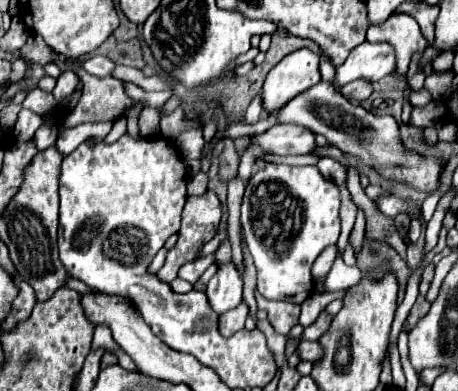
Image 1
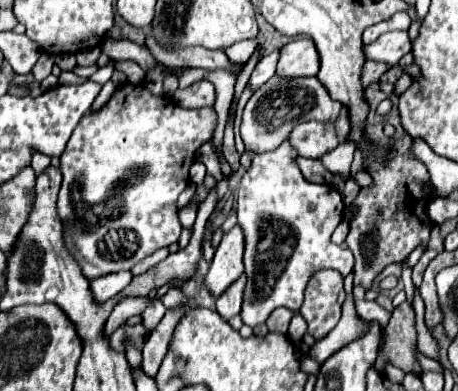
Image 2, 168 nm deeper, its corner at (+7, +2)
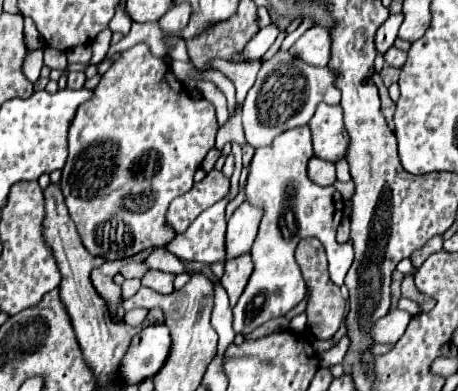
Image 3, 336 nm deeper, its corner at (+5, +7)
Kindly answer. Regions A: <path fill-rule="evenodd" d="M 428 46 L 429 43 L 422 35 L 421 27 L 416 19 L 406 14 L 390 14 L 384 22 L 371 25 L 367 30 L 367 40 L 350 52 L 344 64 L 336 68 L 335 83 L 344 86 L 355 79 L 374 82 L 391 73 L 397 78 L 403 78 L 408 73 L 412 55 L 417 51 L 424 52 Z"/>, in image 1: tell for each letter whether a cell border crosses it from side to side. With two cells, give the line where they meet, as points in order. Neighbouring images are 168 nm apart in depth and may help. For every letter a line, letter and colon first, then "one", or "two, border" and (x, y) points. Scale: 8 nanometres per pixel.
A: two, border (367, 40), (371, 42), (386, 41), (392, 47), (396, 59), (395, 73)

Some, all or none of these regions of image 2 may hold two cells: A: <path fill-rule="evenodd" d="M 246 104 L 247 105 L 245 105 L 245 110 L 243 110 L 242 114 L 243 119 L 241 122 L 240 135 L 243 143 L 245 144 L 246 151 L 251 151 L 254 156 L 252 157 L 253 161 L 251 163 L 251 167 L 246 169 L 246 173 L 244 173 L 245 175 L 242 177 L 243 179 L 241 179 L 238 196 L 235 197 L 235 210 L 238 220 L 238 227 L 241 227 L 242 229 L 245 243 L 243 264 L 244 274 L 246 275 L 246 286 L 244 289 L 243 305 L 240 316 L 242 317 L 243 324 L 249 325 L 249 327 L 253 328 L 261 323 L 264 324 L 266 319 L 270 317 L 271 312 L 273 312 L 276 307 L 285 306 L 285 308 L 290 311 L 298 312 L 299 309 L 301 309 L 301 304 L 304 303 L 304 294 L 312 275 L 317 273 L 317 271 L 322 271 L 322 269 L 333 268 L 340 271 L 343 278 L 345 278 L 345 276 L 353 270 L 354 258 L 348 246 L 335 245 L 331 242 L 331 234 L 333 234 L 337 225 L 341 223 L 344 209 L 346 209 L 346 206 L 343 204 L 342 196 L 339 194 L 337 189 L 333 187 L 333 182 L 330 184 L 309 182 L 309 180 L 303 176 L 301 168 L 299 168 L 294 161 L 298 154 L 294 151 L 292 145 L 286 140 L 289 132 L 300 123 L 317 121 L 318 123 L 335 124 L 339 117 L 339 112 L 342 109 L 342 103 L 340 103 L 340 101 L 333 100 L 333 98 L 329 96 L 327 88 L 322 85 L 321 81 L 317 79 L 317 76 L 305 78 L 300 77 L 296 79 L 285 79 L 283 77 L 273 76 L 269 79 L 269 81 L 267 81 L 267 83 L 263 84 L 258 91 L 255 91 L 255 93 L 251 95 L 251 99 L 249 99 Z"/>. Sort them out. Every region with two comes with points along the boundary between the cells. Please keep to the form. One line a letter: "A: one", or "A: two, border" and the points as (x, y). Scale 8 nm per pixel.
A: two, border (285, 140), (275, 148), (254, 154)

